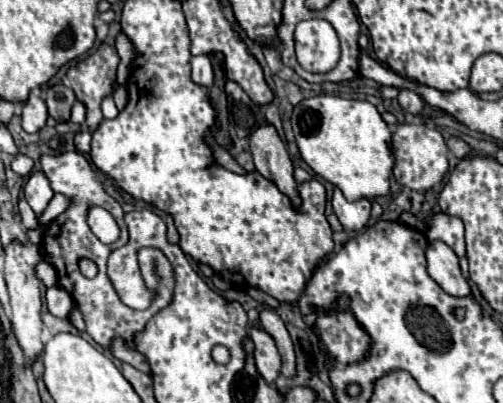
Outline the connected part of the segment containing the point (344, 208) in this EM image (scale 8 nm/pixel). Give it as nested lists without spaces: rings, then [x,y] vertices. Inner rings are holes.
[[[335,189],[331,203],[333,203],[333,211],[339,217],[345,231],[361,231],[367,225],[369,211],[371,211],[371,203],[367,199],[359,199],[359,201],[351,203],[343,197],[343,193],[339,189]]]

